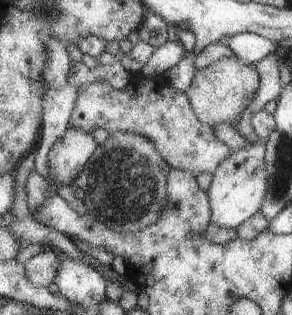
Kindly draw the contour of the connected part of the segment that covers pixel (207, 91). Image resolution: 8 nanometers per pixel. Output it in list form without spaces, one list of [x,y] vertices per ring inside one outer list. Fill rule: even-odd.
[[[230,55],[216,59],[204,69],[198,69],[186,93],[200,121],[212,126],[220,123],[235,126],[236,117],[242,116],[258,87],[259,76],[253,65],[241,63],[236,56]]]

